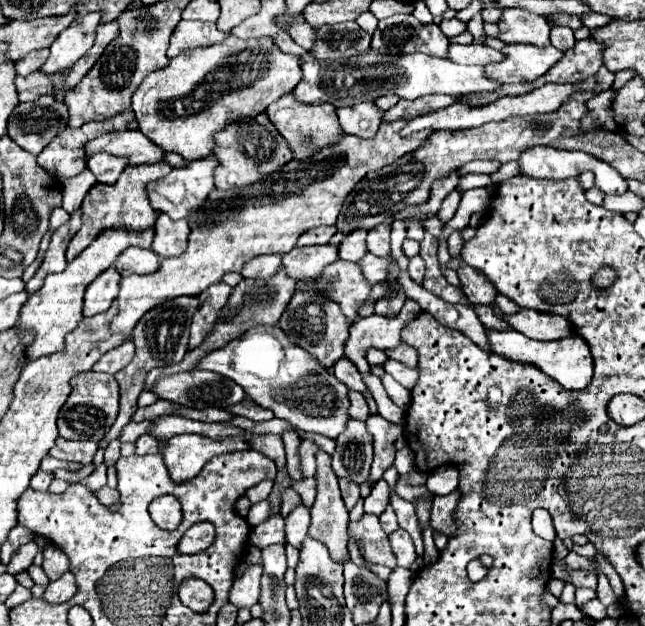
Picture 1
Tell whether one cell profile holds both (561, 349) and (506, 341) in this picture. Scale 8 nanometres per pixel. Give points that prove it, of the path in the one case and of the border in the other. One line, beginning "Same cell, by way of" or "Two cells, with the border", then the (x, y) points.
Same cell, by way of (556, 359)

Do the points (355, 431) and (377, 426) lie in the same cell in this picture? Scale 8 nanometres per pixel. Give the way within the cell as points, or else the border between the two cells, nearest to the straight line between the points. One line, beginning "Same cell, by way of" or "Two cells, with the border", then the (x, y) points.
Two cells, with the border (365, 424), (366, 428), (368, 429), (368, 432), (373, 436), (373, 462), (371, 465), (369, 481)

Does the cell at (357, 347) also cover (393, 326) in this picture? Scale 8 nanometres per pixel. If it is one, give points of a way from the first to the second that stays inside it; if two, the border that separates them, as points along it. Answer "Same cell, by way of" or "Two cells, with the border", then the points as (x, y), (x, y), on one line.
Same cell, by way of (372, 331)

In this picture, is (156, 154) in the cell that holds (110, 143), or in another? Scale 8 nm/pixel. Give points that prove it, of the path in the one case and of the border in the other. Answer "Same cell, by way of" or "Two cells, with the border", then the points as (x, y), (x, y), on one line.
Same cell, by way of (133, 143)

